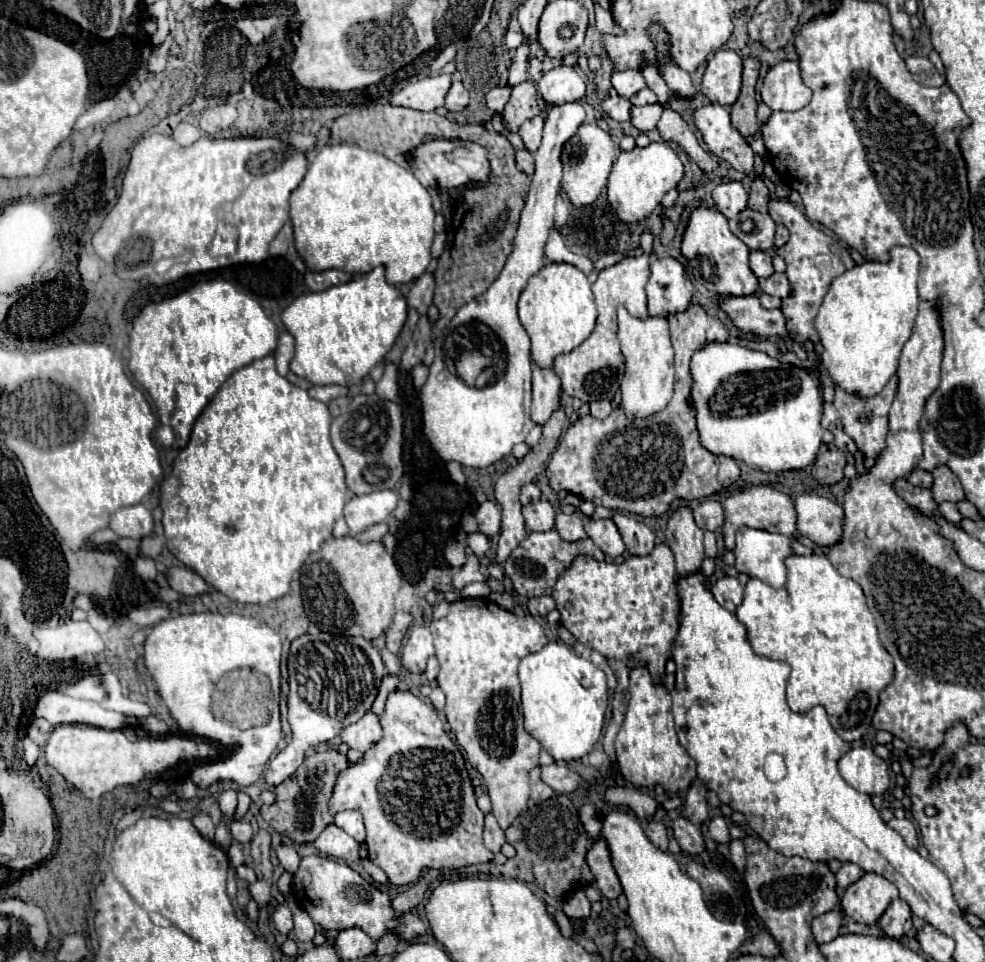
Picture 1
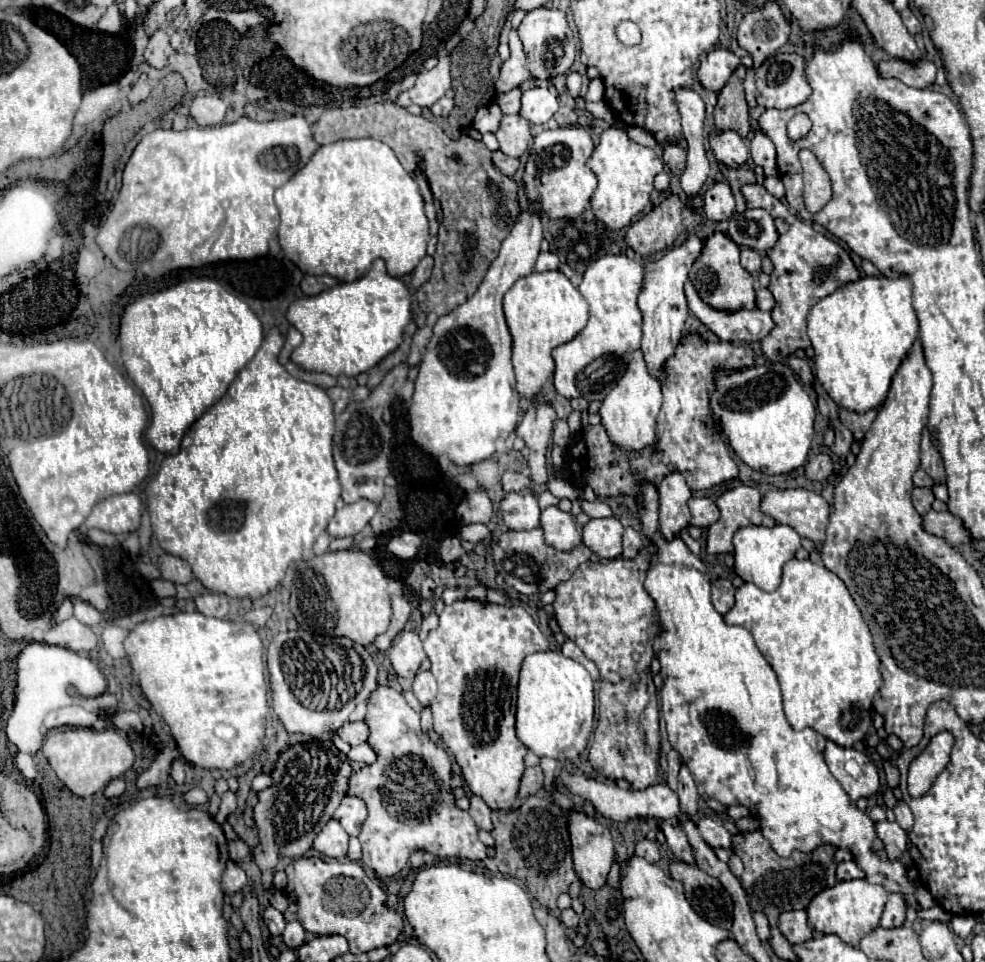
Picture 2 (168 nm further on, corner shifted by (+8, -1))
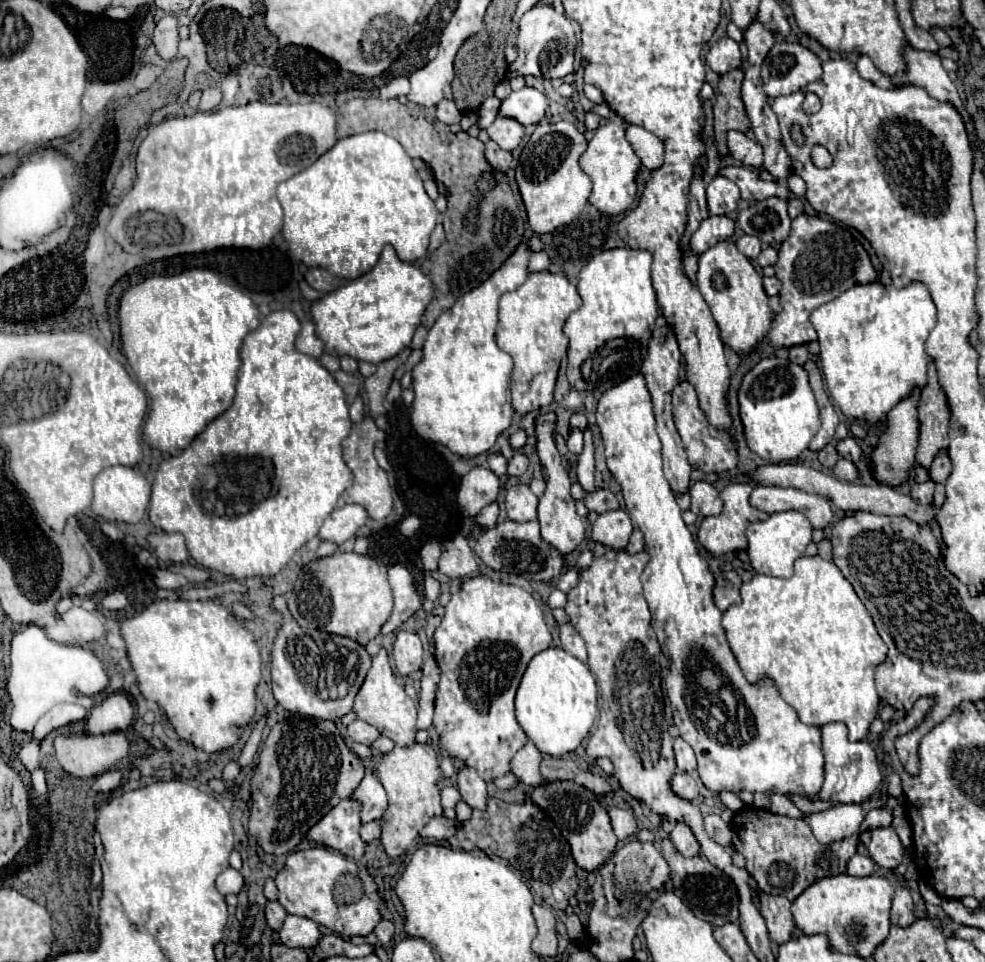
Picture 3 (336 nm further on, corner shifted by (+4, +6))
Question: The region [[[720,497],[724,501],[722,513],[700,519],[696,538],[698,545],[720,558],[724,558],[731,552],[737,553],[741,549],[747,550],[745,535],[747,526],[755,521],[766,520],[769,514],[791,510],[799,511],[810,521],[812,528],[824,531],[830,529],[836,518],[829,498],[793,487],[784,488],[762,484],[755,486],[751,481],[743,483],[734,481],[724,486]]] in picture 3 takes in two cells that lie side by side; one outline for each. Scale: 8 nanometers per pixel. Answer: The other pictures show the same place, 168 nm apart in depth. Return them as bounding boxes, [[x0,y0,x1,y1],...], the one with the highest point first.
[[696,481,769,558],[750,484,836,531]]

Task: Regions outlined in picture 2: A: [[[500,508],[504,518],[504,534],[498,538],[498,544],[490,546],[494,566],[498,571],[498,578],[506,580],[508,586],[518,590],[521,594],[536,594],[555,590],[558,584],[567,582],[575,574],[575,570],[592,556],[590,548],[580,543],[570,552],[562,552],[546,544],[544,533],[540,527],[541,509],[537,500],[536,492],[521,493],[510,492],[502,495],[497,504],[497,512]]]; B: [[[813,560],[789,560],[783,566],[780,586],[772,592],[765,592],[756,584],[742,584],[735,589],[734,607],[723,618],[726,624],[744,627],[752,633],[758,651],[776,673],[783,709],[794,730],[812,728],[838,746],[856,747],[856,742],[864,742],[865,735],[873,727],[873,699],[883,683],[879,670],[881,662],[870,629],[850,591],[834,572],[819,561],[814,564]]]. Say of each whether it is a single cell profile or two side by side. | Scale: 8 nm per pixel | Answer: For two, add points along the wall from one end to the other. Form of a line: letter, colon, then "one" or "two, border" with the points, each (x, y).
A: two, border (539, 527), (528, 530), (506, 529)
B: one

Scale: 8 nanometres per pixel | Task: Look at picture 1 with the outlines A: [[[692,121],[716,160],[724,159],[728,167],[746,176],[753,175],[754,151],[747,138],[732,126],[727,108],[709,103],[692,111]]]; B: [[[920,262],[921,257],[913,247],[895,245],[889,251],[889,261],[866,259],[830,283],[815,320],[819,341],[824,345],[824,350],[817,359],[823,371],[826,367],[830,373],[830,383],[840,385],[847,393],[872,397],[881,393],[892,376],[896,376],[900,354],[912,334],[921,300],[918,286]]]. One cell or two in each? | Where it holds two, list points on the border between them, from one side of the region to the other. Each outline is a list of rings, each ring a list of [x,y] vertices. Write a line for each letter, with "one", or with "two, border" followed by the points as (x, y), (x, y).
A: one
B: one

